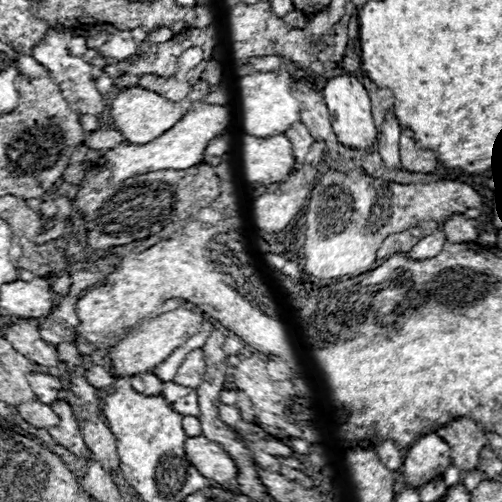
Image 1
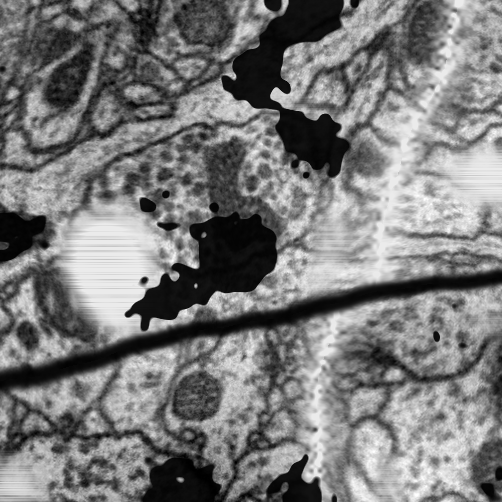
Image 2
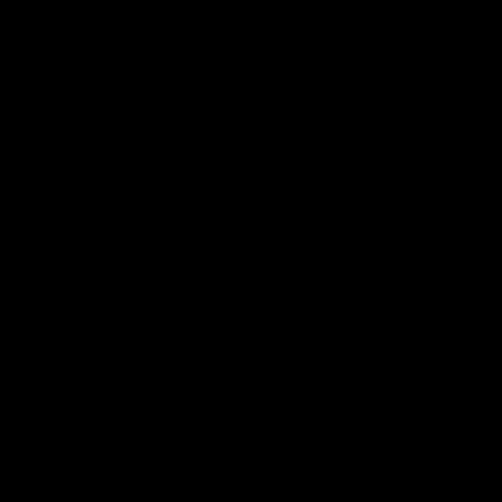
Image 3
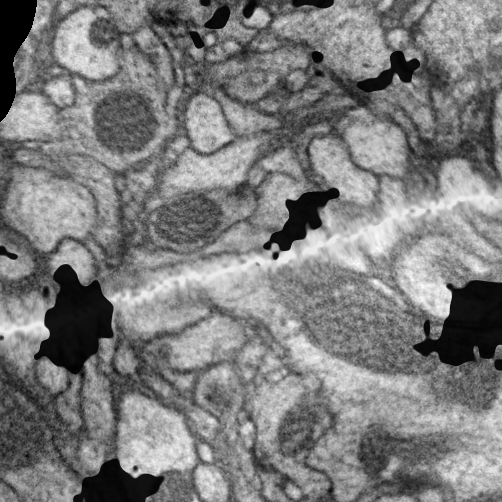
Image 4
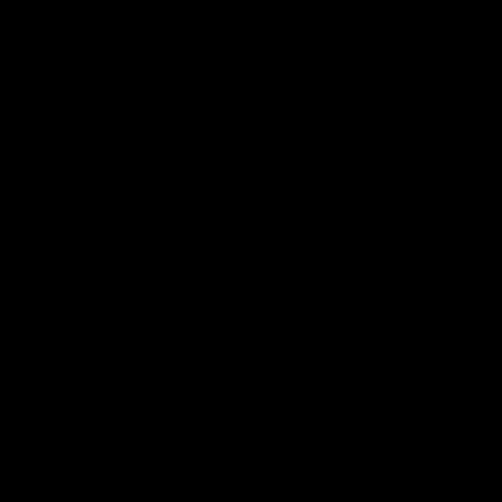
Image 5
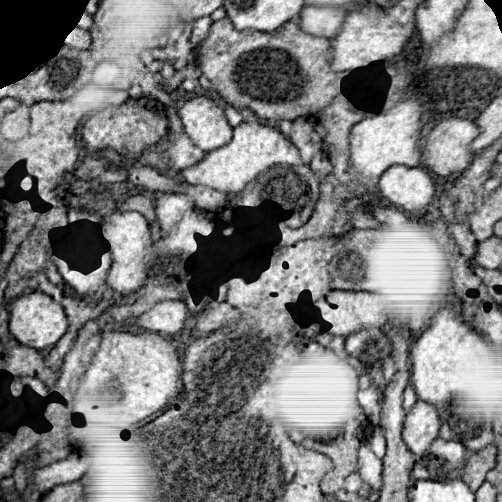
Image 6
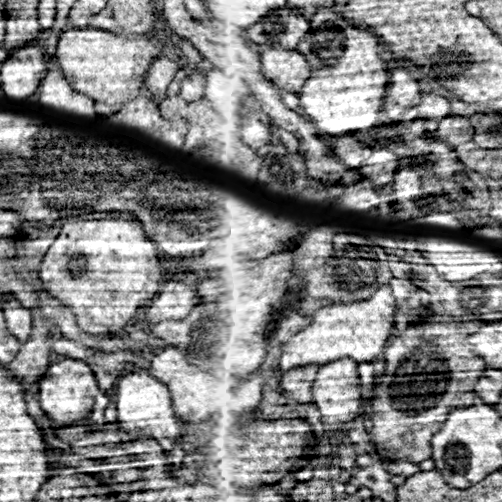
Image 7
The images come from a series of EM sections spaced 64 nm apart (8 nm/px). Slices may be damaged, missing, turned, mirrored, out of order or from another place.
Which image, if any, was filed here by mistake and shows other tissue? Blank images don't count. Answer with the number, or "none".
2

